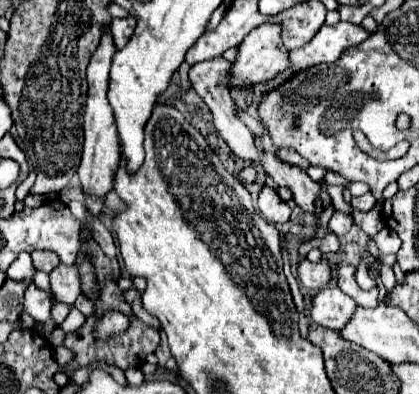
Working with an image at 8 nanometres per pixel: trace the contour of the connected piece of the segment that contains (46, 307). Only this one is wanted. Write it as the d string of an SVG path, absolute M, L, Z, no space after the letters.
M29 283L27 291L25 291L23 307L25 307L25 311L27 311L37 323L43 325L43 335L49 337L51 331L55 329L55 321L51 319L53 301L51 301L49 293L43 291L43 289L39 289L35 283Z

